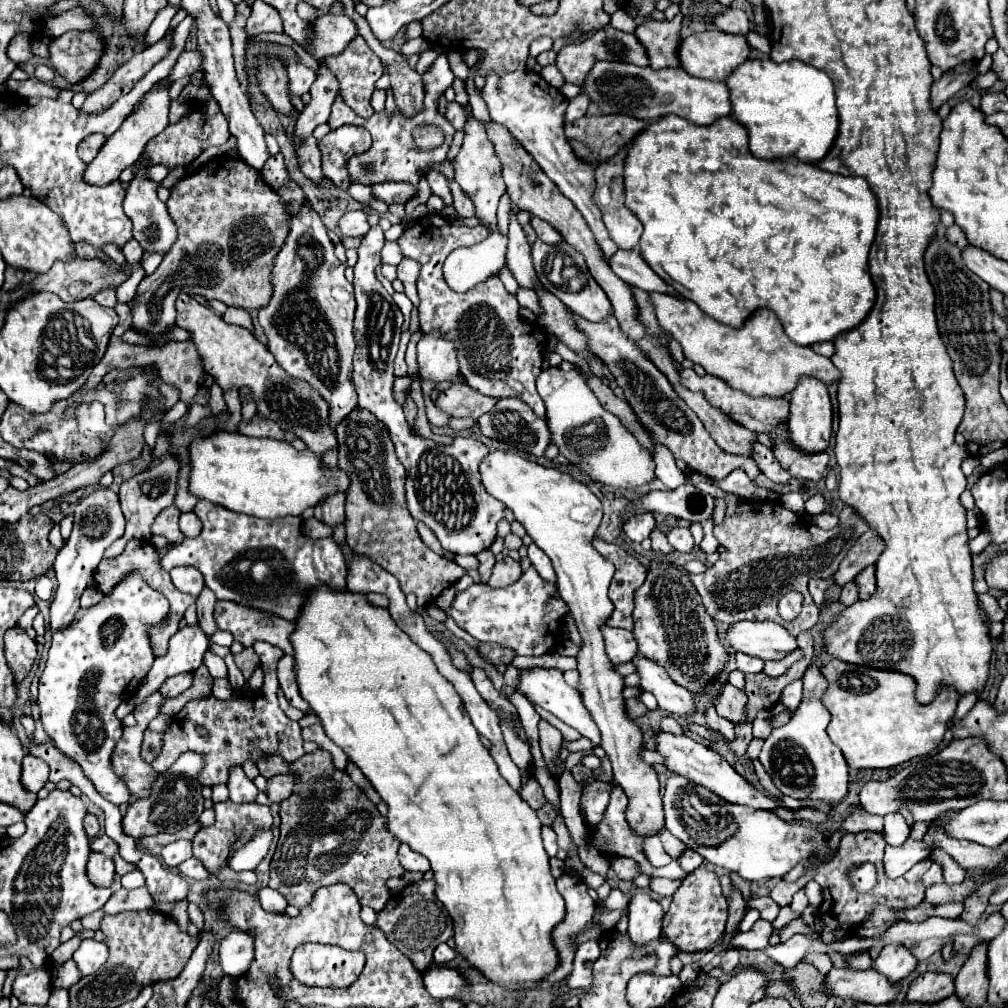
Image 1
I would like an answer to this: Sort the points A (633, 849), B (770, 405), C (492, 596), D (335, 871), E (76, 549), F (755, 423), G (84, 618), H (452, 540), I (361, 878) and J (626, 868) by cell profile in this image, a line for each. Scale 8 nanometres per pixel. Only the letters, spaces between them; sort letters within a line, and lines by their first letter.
A
B F
C
D I
E
G
H
J

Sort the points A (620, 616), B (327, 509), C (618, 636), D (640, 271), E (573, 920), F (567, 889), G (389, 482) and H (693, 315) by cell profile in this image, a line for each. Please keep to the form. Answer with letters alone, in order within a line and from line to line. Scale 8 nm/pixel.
A
B
C
D
E F
G
H

